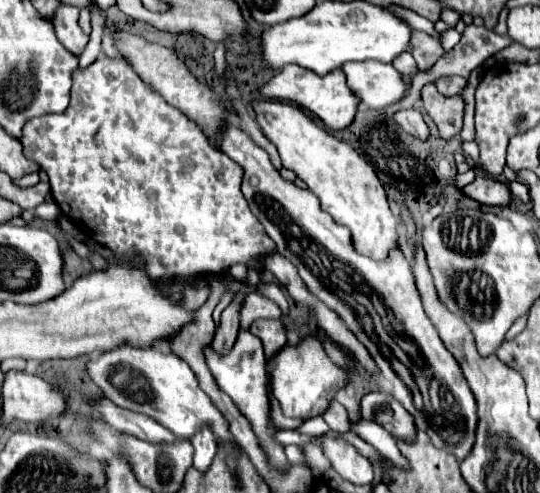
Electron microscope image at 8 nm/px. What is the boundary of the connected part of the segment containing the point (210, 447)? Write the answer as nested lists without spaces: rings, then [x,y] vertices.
[[[205,423],[205,427],[201,427],[203,431],[193,435],[193,439],[189,439],[195,447],[195,455],[193,455],[193,467],[199,471],[207,471],[207,467],[211,465],[215,451],[217,451],[217,443],[213,439],[213,429]]]

